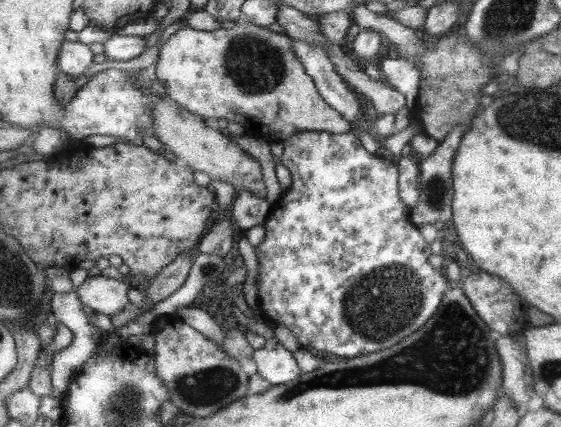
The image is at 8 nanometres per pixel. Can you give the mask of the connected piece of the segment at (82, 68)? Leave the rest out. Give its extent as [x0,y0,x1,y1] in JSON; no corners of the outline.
[58,41,94,76]

